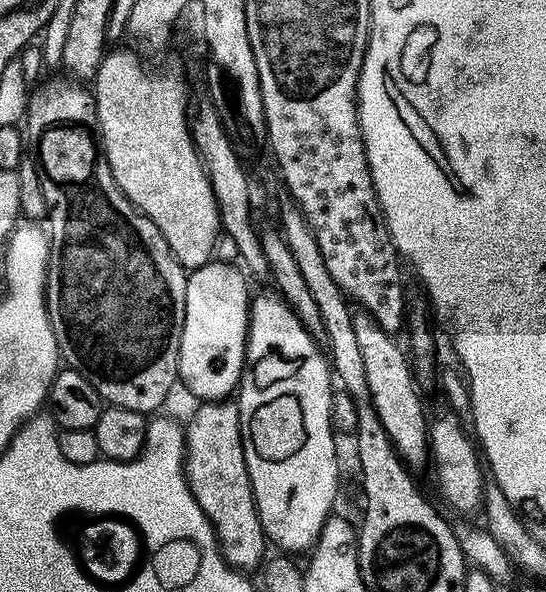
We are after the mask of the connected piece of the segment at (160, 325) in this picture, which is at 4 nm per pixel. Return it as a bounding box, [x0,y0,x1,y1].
[25,77,188,390]

